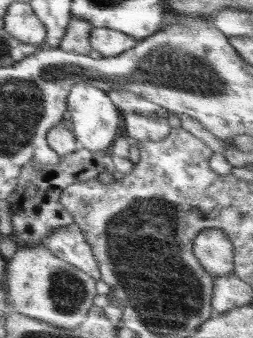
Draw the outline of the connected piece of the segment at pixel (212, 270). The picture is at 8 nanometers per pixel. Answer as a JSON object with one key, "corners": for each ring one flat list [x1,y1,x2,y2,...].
{"corners":[[204,229,192,241,193,258,213,279,234,274,234,247,222,229]]}

